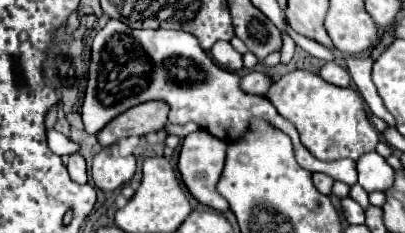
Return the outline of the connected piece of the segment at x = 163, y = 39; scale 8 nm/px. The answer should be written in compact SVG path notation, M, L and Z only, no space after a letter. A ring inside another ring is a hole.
M109 18L109 22L93 38L91 46L89 80L81 106L86 132L96 135L109 120L113 120L121 112L149 100L161 100L169 104L171 124L195 122L205 132L225 142L241 140L241 136L245 136L247 128L251 126L251 120L265 120L293 140L293 150L299 166L309 172L323 172L333 180L341 180L349 186L357 184L357 168L353 160L317 160L301 144L295 126L287 122L265 96L243 92L241 76L215 64L211 56L203 52L203 48L199 48L199 40L195 40L195 36L183 30L131 30L123 22Z

